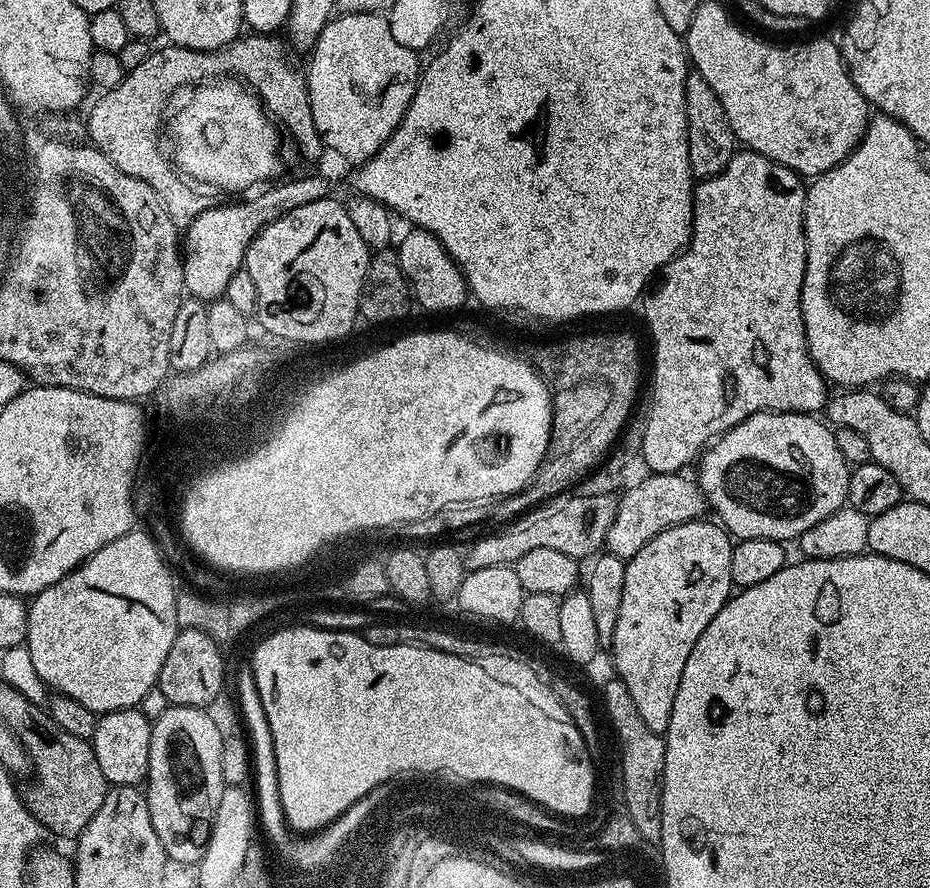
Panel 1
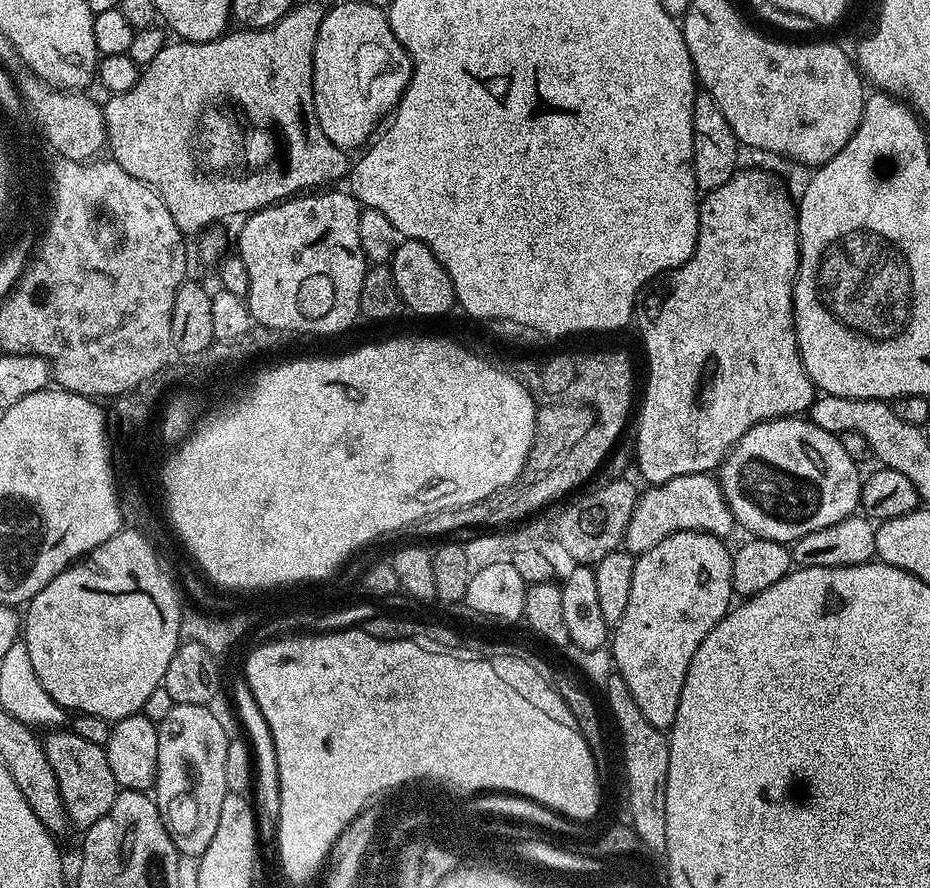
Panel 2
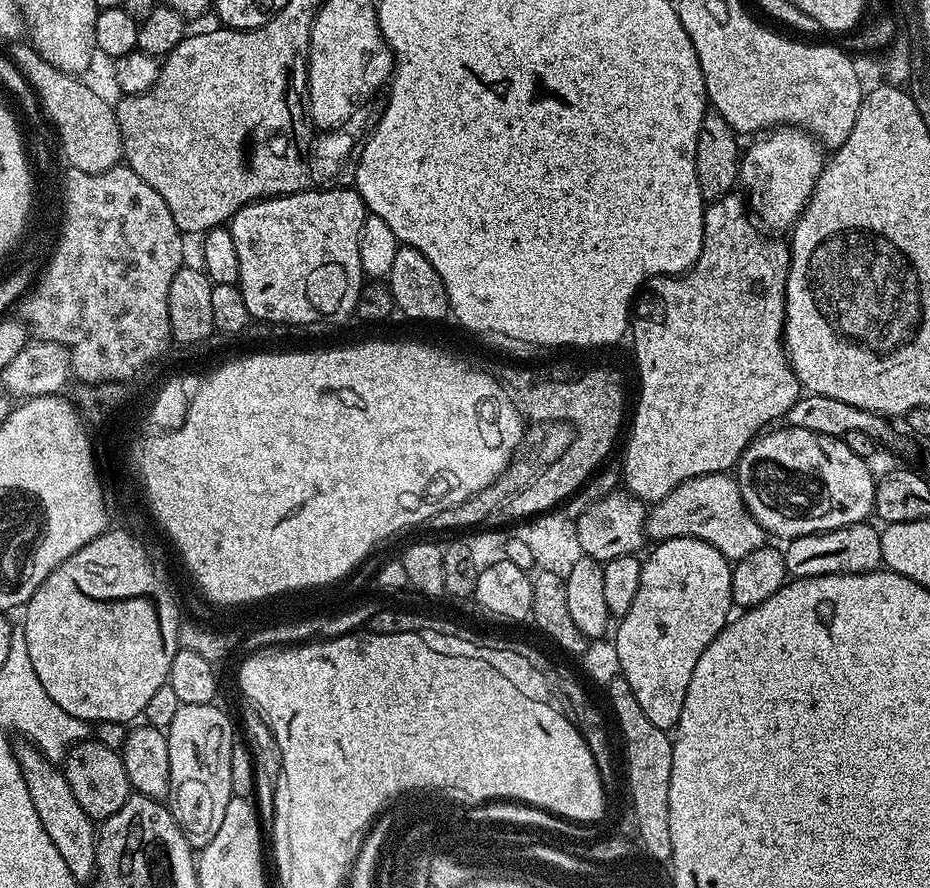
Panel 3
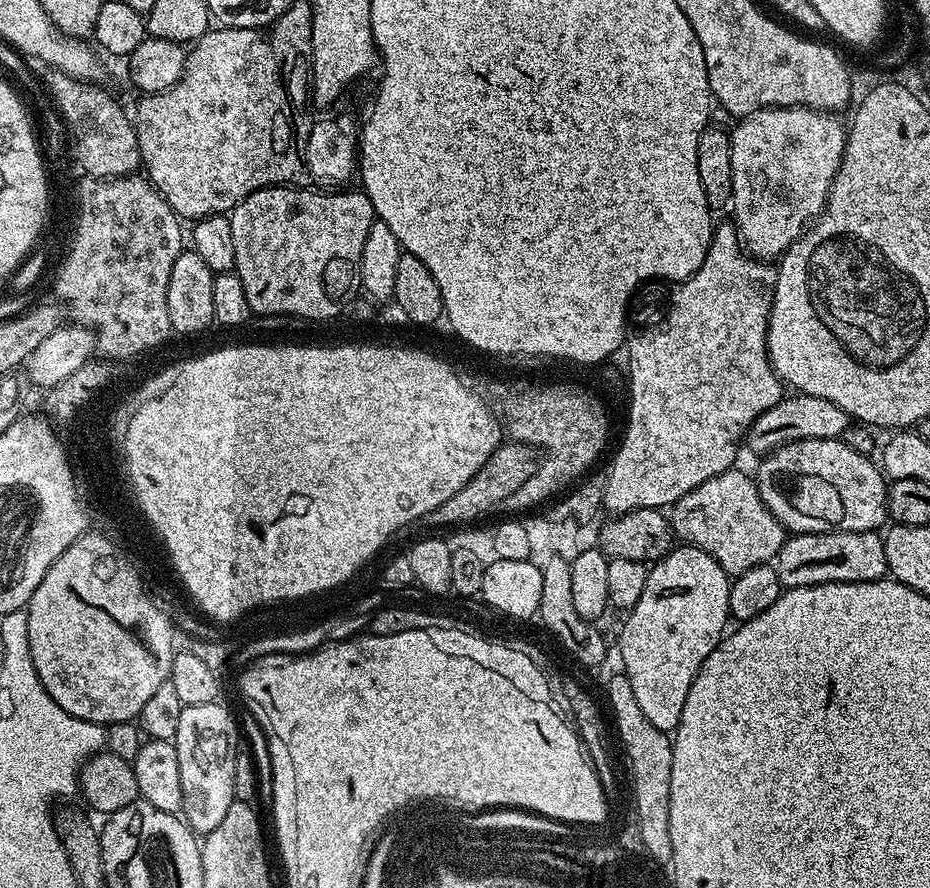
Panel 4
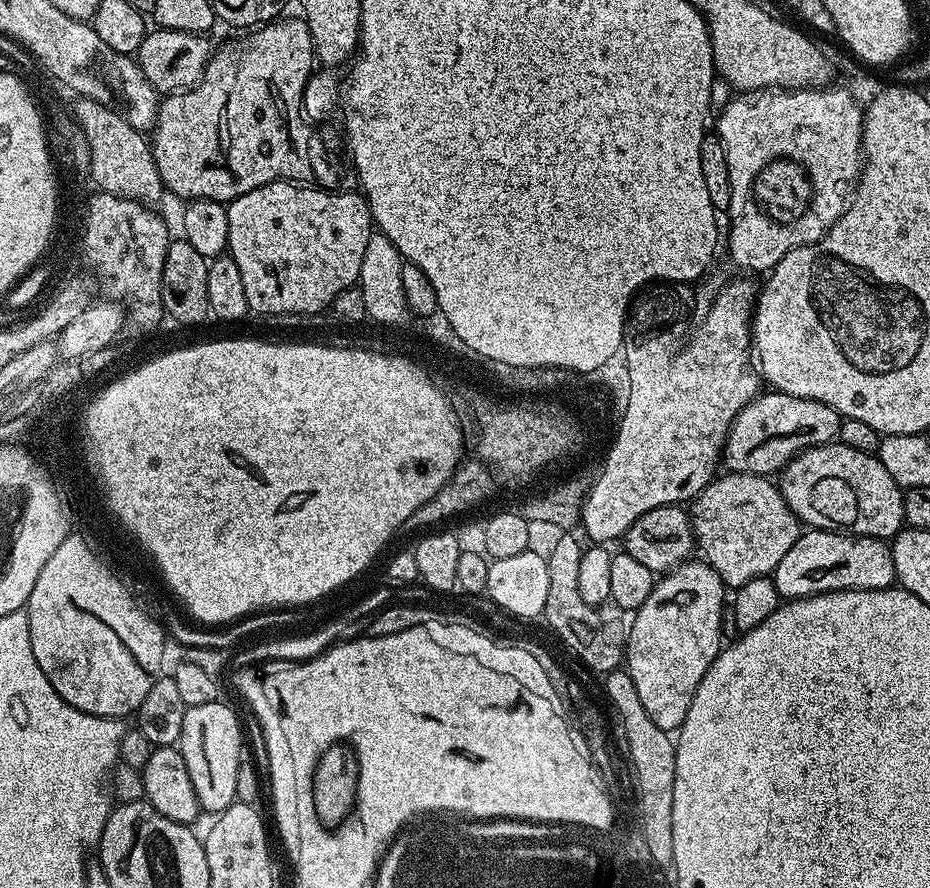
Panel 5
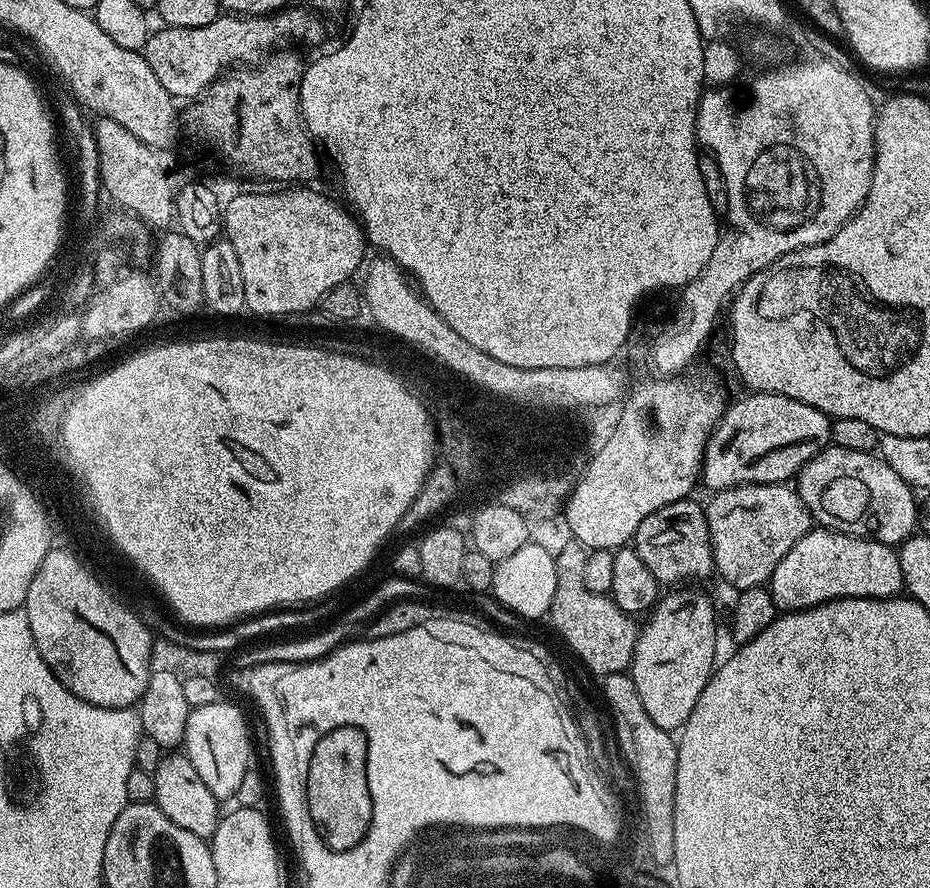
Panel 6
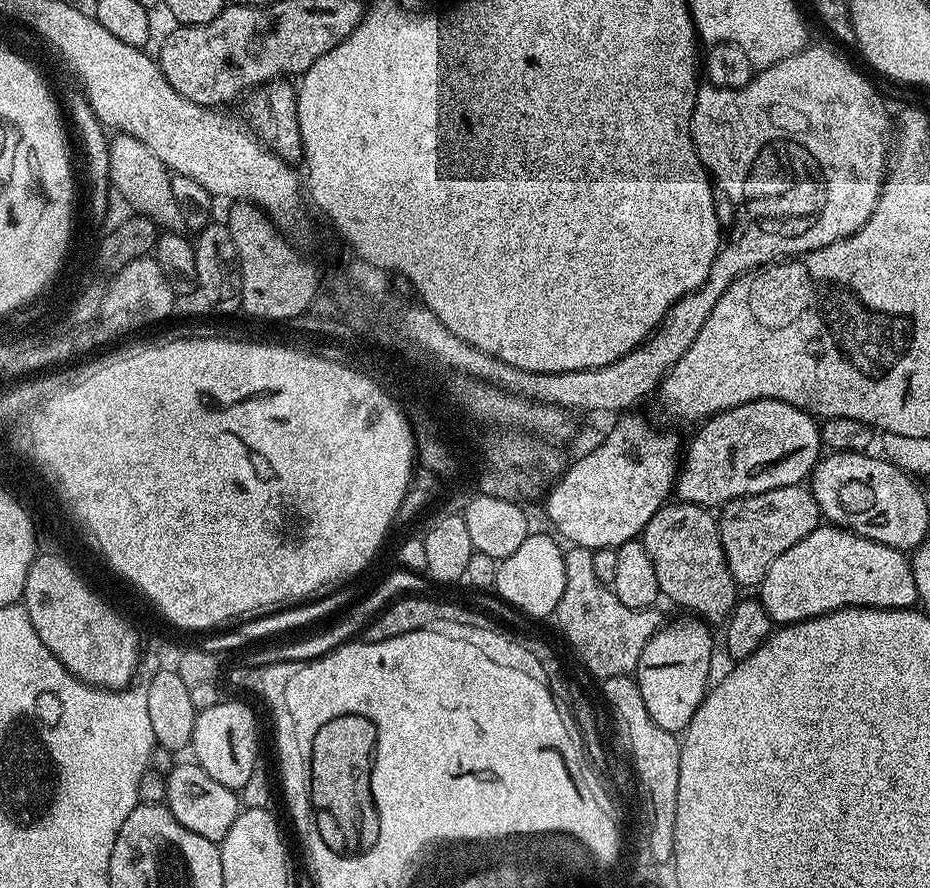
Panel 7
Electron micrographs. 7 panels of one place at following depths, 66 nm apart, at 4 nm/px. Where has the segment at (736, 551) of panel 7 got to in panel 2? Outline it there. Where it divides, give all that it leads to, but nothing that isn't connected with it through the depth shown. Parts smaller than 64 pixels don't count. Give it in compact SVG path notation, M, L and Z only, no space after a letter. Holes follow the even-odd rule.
M706 472L682 474L678 478L670 478L670 482L665 484L645 487L639 493L634 514L630 514L630 522L626 526L623 547L633 554L639 554L654 550L654 546L658 546L662 538L670 538L670 534L710 532L713 536L728 538L732 528L736 527L736 519L732 517L724 491L720 489L720 481L715 475Z

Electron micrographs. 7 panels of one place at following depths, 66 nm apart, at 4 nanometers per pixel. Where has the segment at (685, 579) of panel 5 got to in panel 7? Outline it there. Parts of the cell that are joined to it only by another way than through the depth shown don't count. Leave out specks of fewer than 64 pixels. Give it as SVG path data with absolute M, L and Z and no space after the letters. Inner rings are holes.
M695 615L681 616L684 617L673 624L665 623L652 635L650 642L646 642L634 673L650 718L654 718L662 730L677 734L683 733L704 701L704 694L710 687L708 675L712 672L713 629Z

